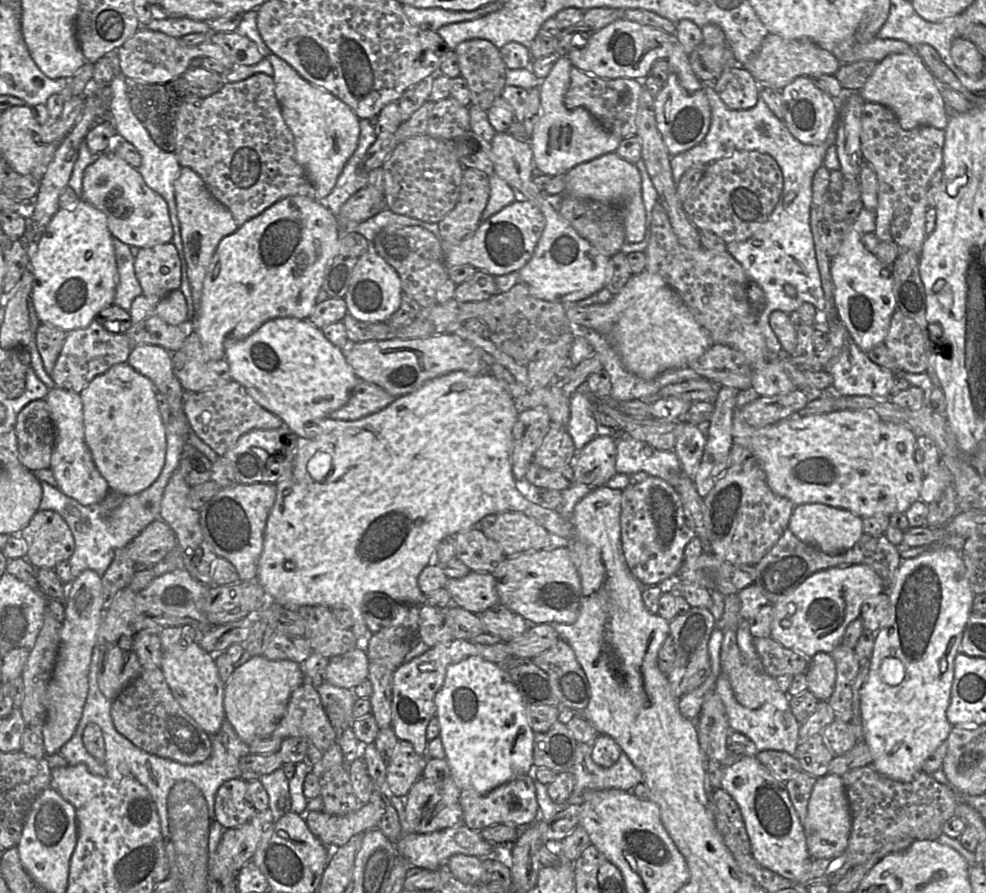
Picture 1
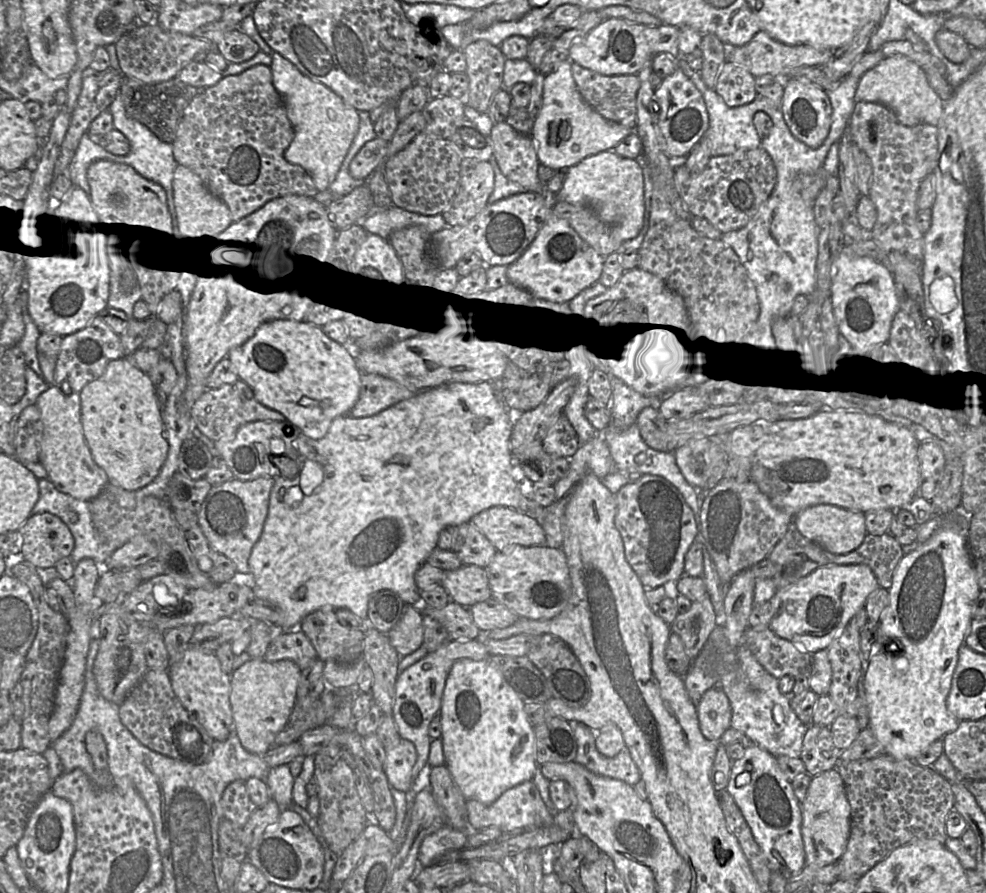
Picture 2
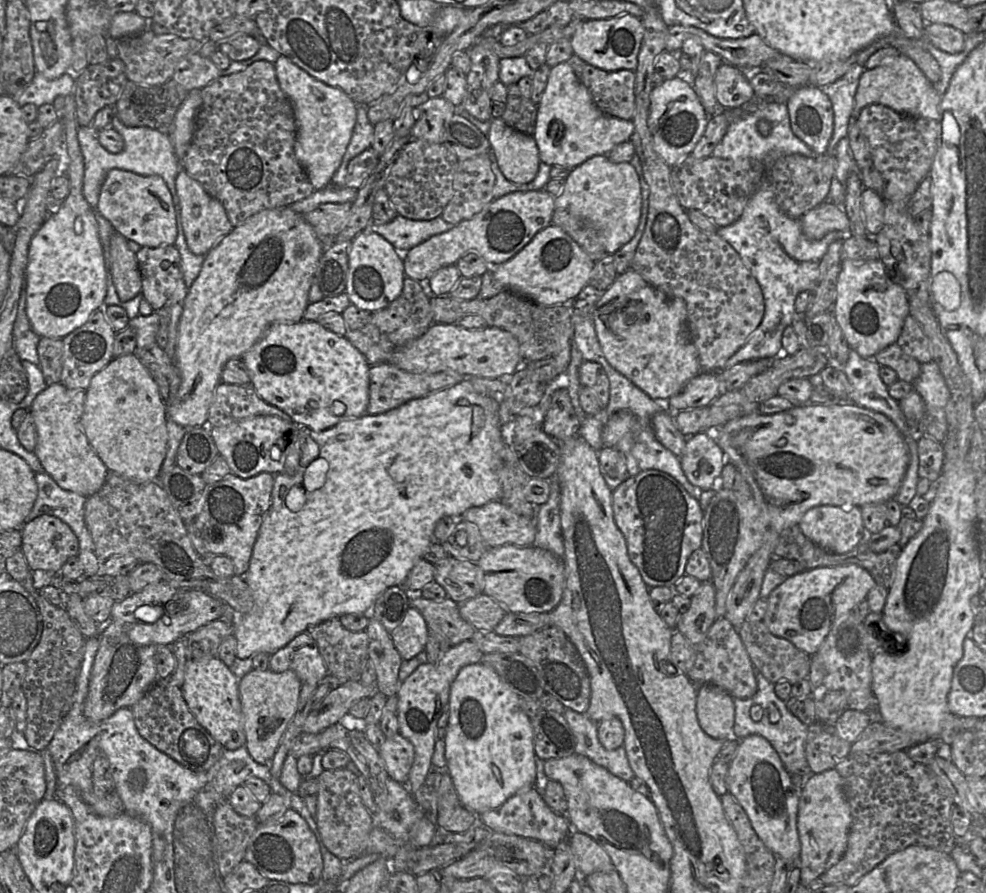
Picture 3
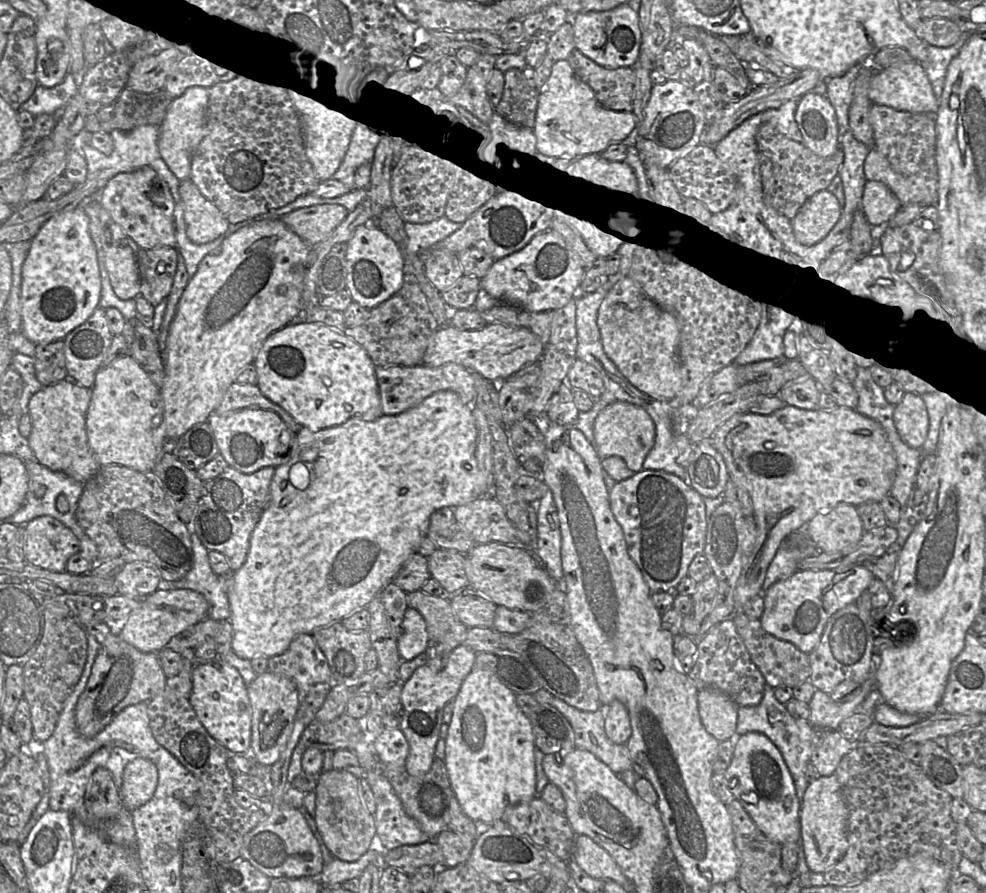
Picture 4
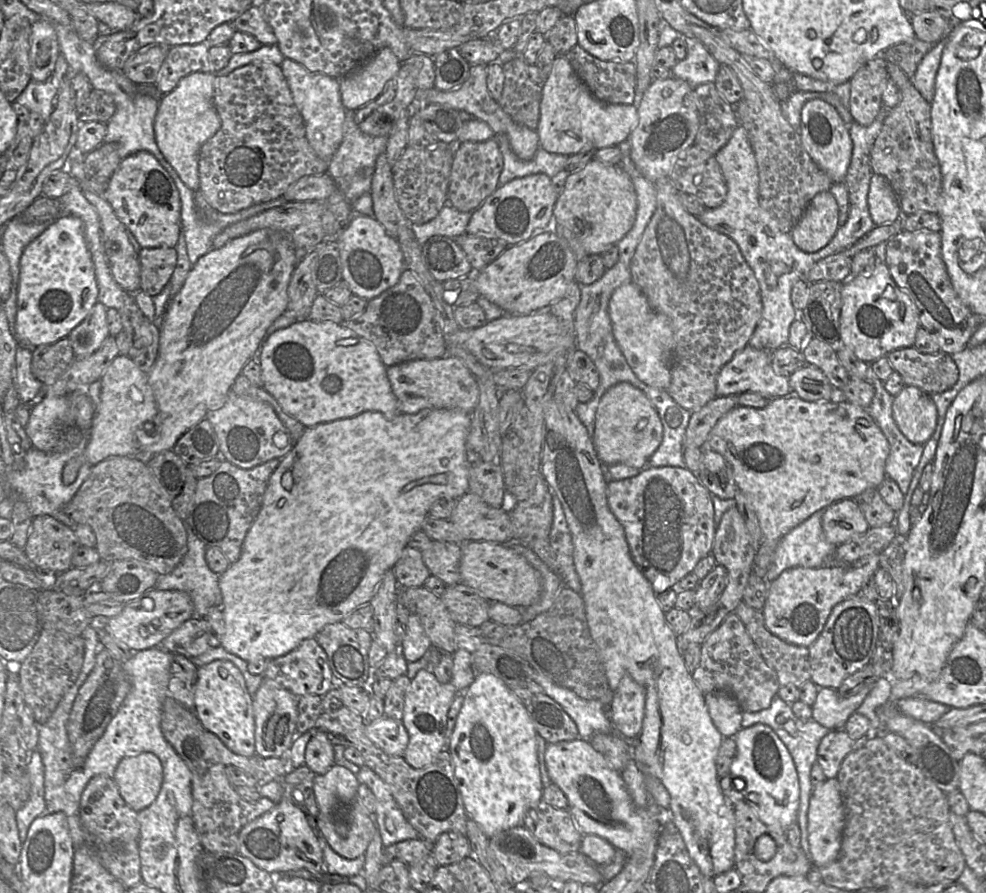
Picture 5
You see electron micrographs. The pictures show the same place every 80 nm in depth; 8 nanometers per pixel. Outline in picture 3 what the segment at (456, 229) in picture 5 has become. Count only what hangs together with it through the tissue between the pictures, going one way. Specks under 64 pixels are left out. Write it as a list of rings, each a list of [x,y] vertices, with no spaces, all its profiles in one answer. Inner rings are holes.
[[[397,215],[385,224],[371,222],[367,229],[384,237],[397,251],[406,253],[432,236],[444,233],[453,227],[454,225],[446,222],[441,215],[431,220],[412,220]]]

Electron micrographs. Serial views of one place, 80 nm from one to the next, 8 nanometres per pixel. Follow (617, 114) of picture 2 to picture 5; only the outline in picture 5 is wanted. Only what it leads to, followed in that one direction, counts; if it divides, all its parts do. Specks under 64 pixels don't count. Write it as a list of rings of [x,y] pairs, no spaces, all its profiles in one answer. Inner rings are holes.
[[[578,44],[564,57],[580,80],[601,102],[634,105],[636,98],[636,66],[634,62],[601,61]]]

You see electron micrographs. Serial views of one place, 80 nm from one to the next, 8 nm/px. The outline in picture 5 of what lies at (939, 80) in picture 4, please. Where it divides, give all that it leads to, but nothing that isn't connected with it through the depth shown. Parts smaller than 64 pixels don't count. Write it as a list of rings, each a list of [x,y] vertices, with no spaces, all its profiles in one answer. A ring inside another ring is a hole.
[[[947,40],[934,44],[933,48],[925,55],[913,78],[912,83],[920,94],[930,103],[936,95],[936,77]]]

